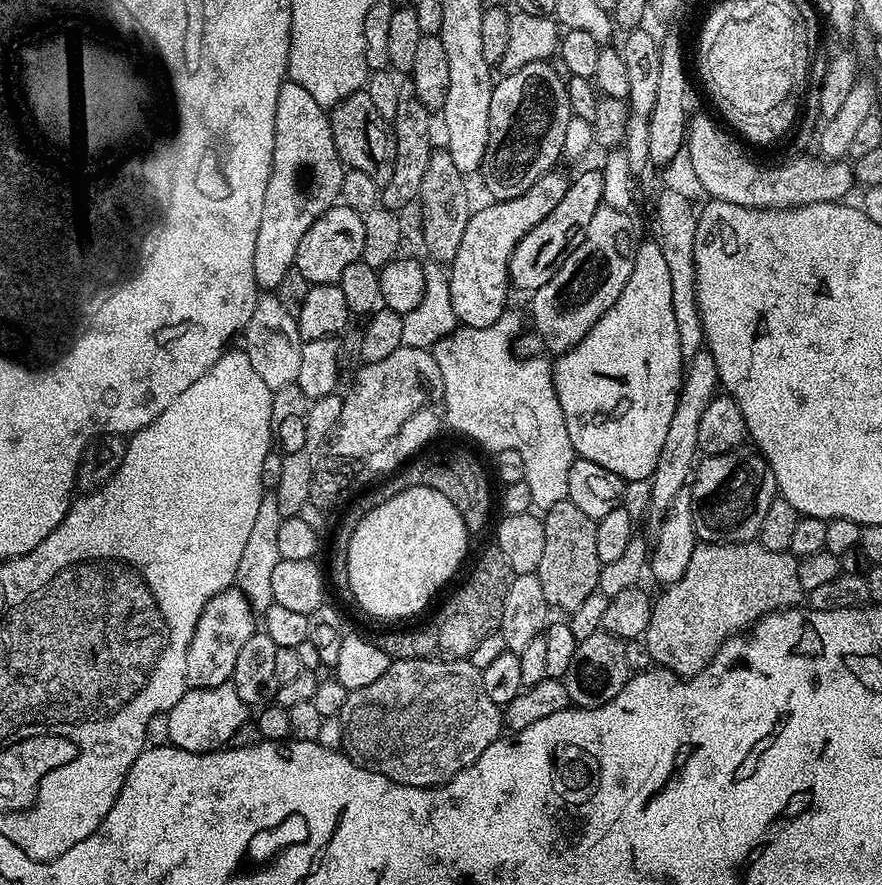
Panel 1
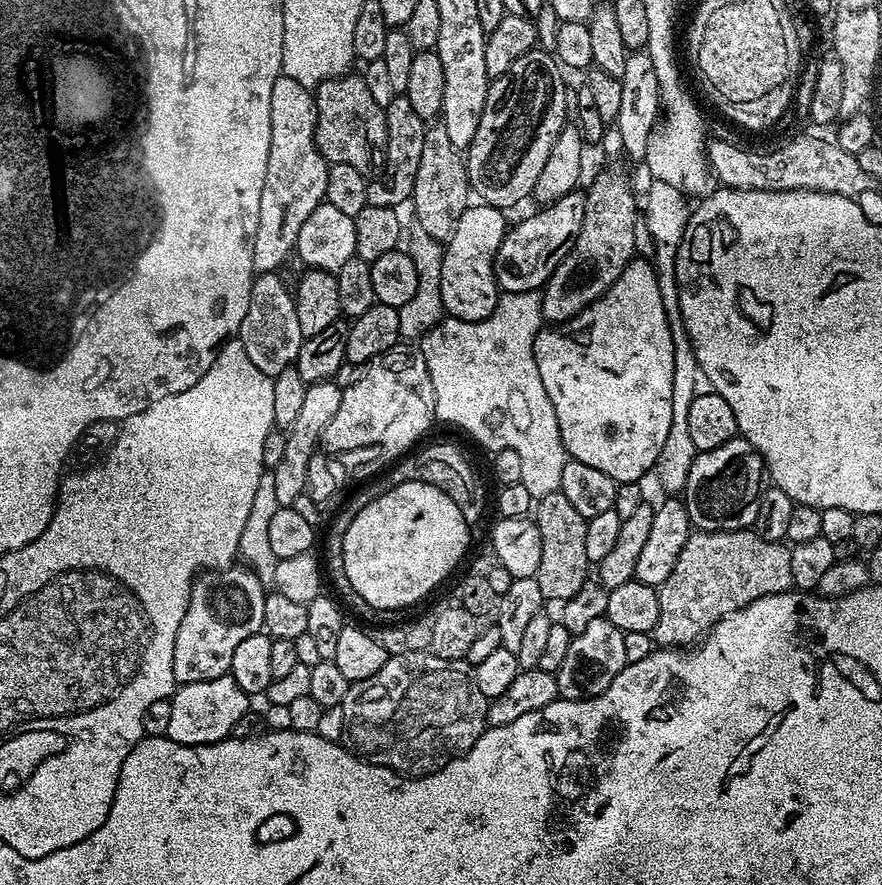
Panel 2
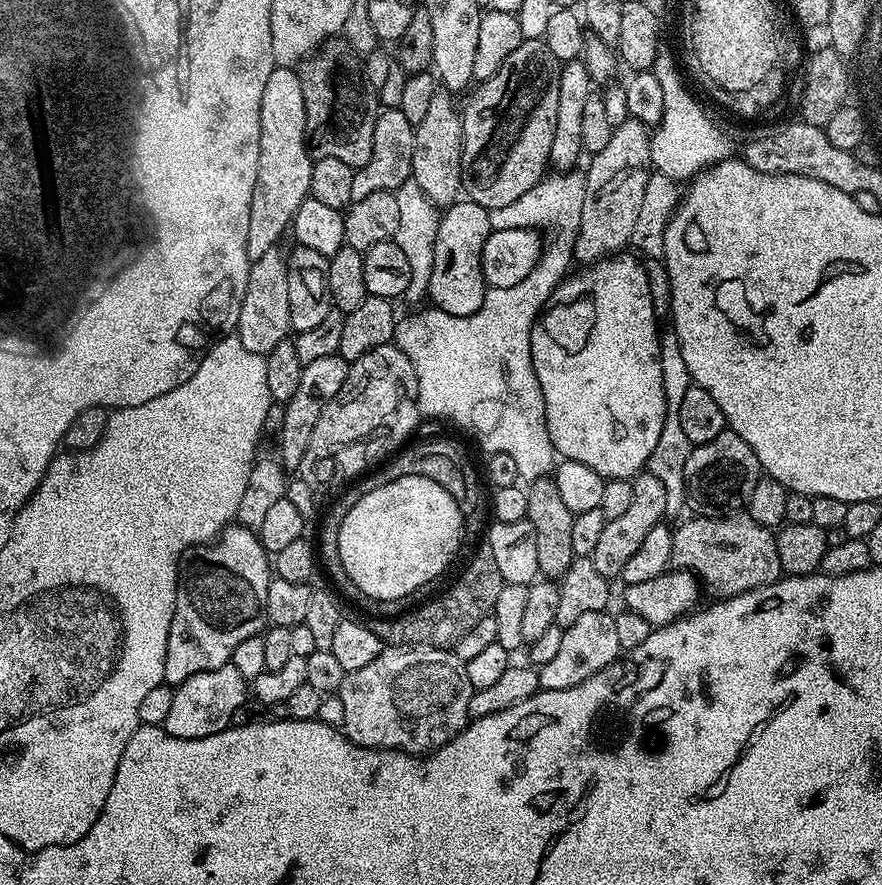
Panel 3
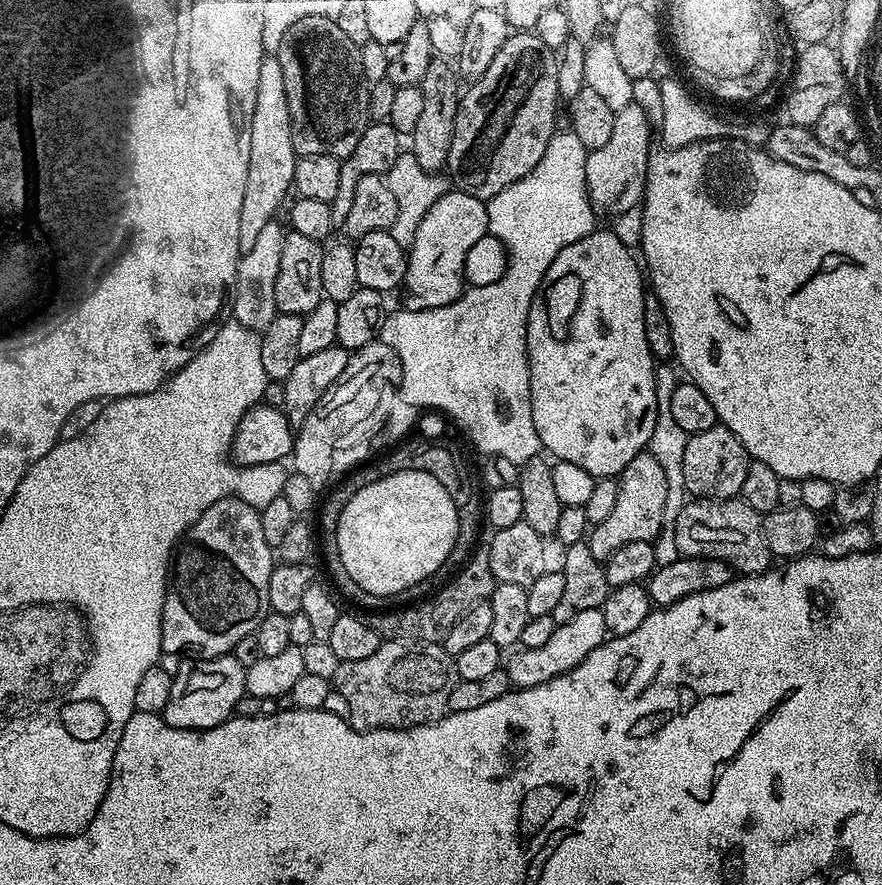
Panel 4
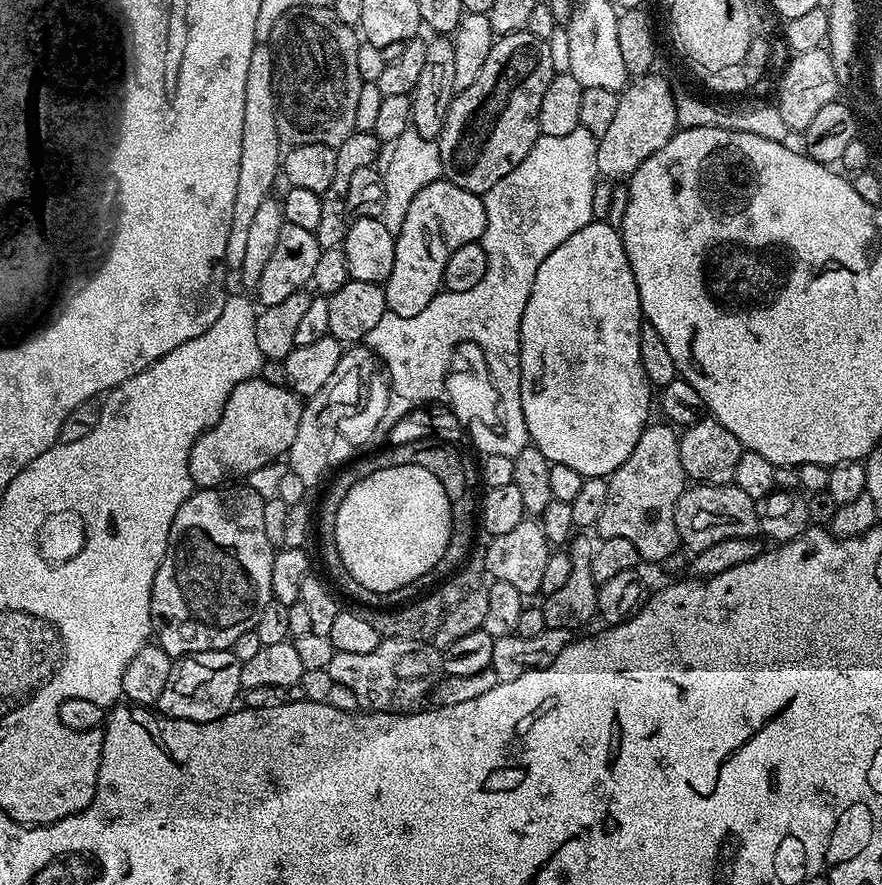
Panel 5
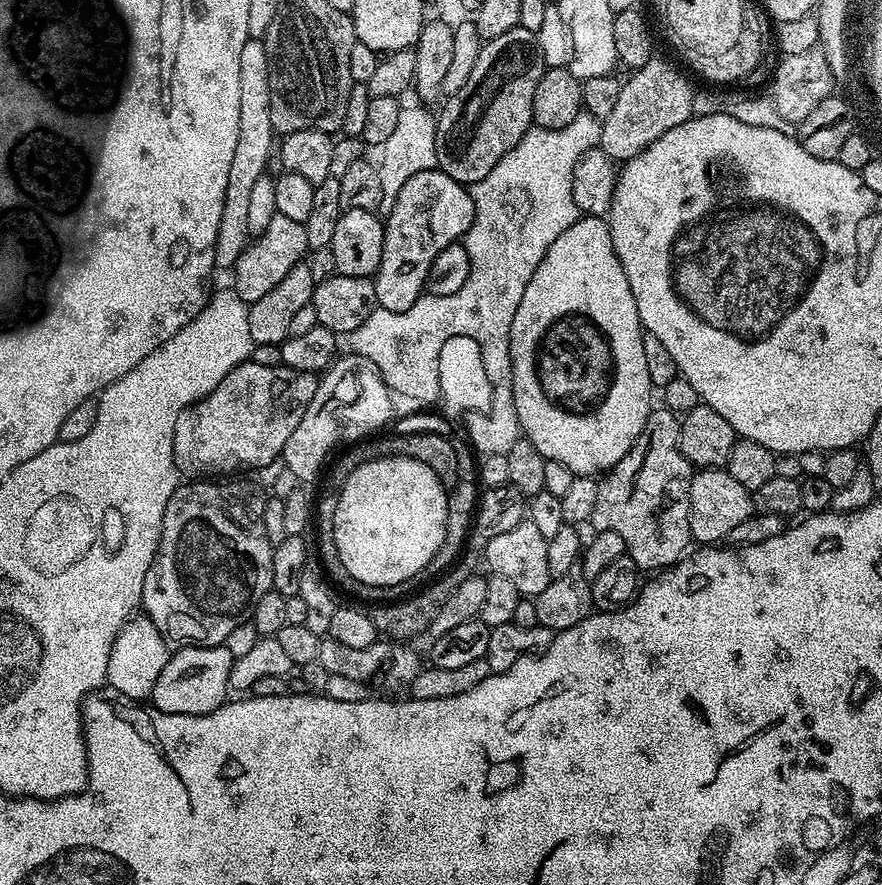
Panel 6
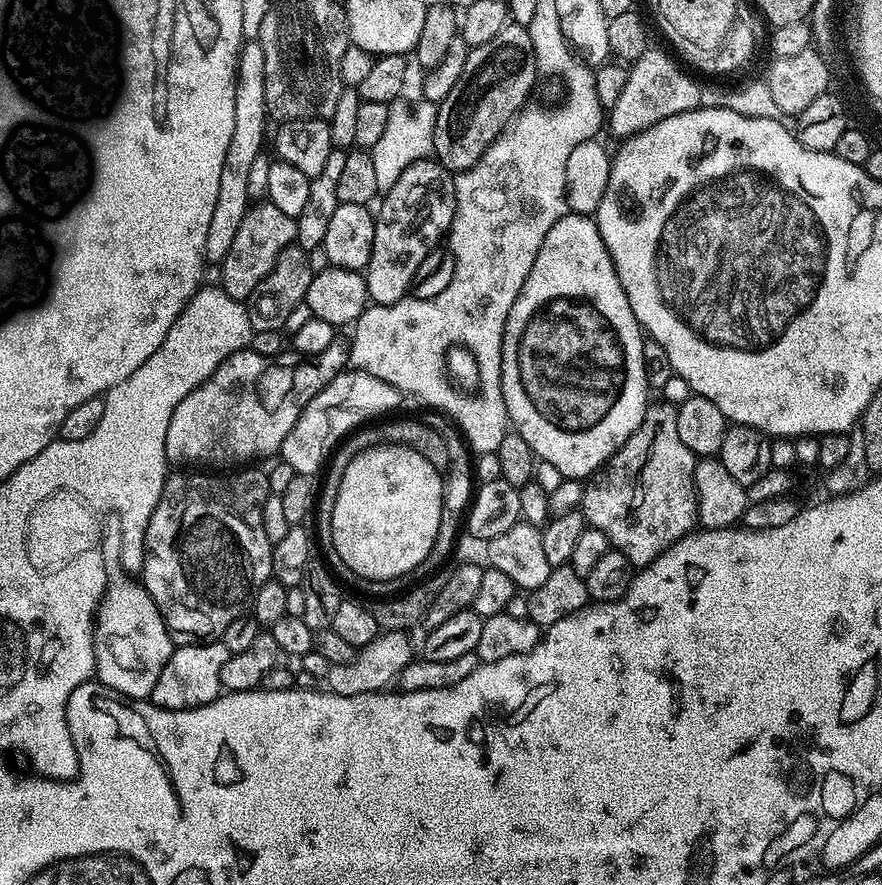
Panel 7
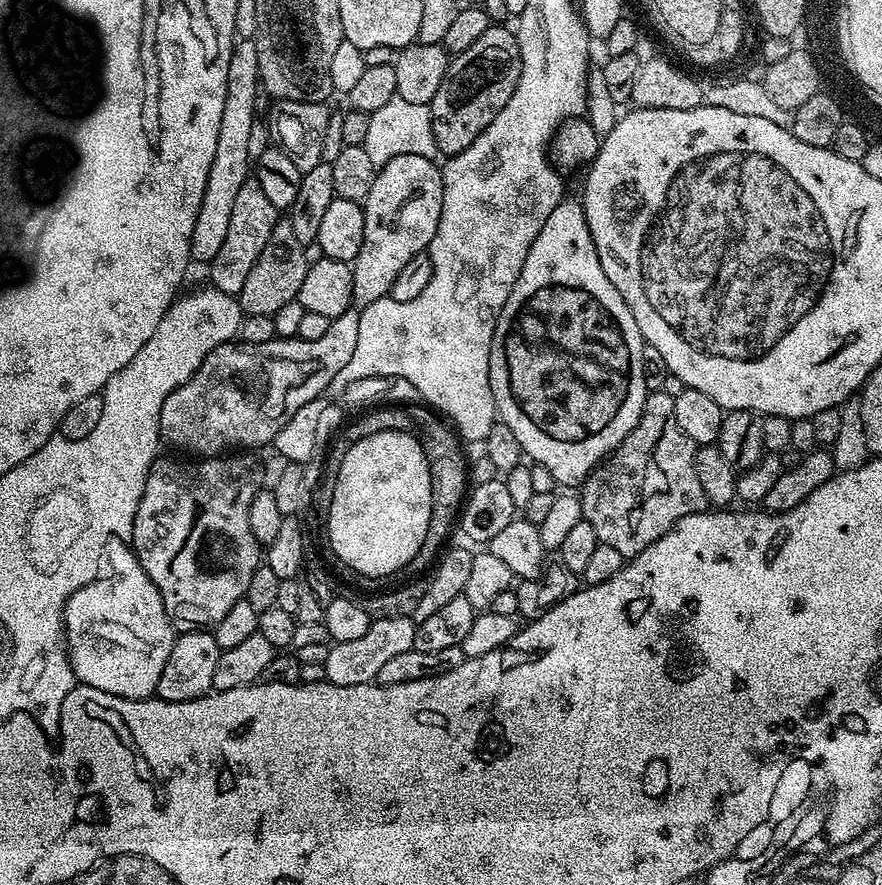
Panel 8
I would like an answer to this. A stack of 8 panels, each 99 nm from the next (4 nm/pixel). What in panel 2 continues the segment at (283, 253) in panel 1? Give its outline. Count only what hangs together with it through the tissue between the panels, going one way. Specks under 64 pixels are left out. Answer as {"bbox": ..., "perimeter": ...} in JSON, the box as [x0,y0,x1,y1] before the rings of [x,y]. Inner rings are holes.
{"bbox":[253,75,328,273],"perimeter":[[[281,75],[270,93],[270,158],[266,162],[266,182],[262,186],[262,206],[258,206],[258,234],[254,234],[253,273],[276,272],[296,251],[298,230],[316,207],[325,203],[328,161],[316,145],[316,97],[313,89]]]}

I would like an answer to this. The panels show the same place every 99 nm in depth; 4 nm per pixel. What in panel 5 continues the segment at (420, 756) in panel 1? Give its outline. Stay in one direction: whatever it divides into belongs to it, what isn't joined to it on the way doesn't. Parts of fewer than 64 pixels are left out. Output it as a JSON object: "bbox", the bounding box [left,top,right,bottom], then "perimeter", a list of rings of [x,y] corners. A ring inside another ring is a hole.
{"bbox":[327,639,441,714],"perimeter":[[[381,639],[380,644],[366,654],[333,651],[327,669],[332,683],[346,686],[346,690],[354,690],[354,698],[358,698],[365,709],[404,714],[415,709],[419,705],[416,703],[431,693],[434,677],[441,668],[441,653],[431,643]]]}

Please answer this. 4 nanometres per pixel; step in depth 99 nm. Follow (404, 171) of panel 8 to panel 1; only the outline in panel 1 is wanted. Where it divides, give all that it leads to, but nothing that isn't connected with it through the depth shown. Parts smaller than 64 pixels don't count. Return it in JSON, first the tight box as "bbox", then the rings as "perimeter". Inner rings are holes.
{"bbox":[448,194,544,328],"perimeter":[[[522,194],[513,200],[497,200],[488,202],[485,208],[471,213],[466,222],[466,230],[462,233],[462,242],[458,246],[458,254],[454,254],[454,262],[448,272],[450,282],[450,306],[454,306],[457,321],[466,328],[485,328],[498,318],[509,307],[508,292],[510,281],[508,267],[510,254],[514,254],[514,246],[544,216],[544,200],[528,198]]]}

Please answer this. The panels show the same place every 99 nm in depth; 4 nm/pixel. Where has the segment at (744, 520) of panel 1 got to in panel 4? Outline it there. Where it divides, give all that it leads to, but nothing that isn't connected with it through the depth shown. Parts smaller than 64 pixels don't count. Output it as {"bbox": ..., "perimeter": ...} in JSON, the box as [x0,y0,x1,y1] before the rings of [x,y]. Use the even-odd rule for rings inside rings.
{"bbox":[682,424,750,500],"perimeter":[[[723,424],[689,436],[686,455],[682,458],[682,482],[685,493],[697,500],[734,500],[739,497],[750,457],[742,442]]]}

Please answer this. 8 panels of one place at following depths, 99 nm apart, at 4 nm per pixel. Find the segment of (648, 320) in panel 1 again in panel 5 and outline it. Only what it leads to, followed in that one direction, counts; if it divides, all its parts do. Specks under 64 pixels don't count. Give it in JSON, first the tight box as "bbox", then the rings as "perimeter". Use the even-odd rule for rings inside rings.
{"bbox":[520,219,654,478],"perimeter":[[[593,219],[592,223],[582,226],[578,234],[570,234],[570,238],[566,238],[566,242],[562,242],[562,246],[558,246],[558,250],[554,250],[554,254],[550,254],[550,258],[546,258],[542,266],[538,266],[538,274],[534,274],[534,286],[530,290],[530,298],[526,302],[520,327],[520,397],[531,447],[542,450],[542,454],[546,454],[551,463],[571,466],[585,478],[590,476],[607,478],[614,470],[618,470],[618,466],[622,466],[622,462],[626,462],[626,458],[630,458],[630,450],[634,450],[638,438],[649,423],[648,407],[651,404],[653,407],[654,404],[654,392],[642,370],[638,354],[641,323],[640,295],[634,282],[634,270],[630,270],[630,262],[626,258],[626,250],[619,231],[603,219]]]}

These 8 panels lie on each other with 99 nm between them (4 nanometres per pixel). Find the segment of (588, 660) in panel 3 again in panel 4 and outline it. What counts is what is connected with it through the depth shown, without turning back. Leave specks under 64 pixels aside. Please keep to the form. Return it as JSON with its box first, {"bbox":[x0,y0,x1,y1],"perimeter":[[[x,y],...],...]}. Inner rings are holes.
{"bbox":[506,609,608,688],"perimeter":[[[601,609],[582,610],[582,614],[574,614],[574,618],[570,618],[570,622],[556,625],[554,635],[543,646],[520,648],[509,655],[513,655],[509,660],[507,657],[506,671],[509,685],[516,688],[542,686],[542,682],[550,682],[550,678],[558,678],[562,674],[574,670],[574,666],[582,663],[592,650],[598,650],[598,646],[604,643],[608,635],[606,618]]]}

